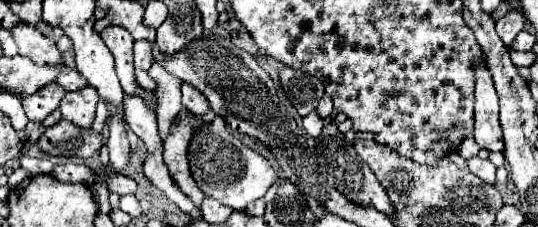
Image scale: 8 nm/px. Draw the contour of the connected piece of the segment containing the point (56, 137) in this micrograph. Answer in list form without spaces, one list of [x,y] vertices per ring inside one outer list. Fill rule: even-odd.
[[[61,119],[53,127],[47,127],[39,137],[39,149],[49,155],[91,159],[101,149],[101,141],[101,133],[93,129],[83,131],[81,127],[75,127],[73,123]]]

